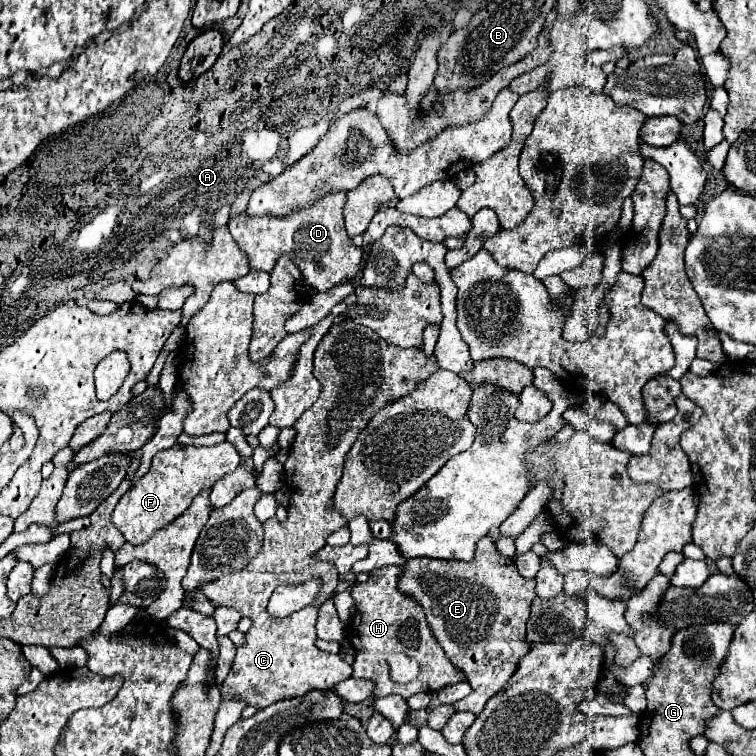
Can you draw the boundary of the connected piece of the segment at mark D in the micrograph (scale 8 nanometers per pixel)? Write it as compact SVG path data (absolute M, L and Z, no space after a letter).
M344 193L320 197L320 201L316 201L308 209L302 209L282 219L246 217L242 213L230 219L228 227L240 251L248 255L250 269L270 273L276 261L282 255L288 255L296 263L296 267L302 271L302 277L308 285L312 285L316 291L328 291L340 281L352 279L362 259L362 249L352 245L352 239L348 237L344 229L344 217L342 217L344 201L346 201Z

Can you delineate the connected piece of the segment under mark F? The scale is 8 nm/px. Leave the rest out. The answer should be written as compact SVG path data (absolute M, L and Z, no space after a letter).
M230 441L214 447L174 445L172 449L164 449L152 457L152 467L148 469L148 473L122 495L122 499L114 507L112 523L120 529L128 543L142 545L156 531L178 519L200 491L212 489L220 477L232 473L240 465L240 461L242 457Z

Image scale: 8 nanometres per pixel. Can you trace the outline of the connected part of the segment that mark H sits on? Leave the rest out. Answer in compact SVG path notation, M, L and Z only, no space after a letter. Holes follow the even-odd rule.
M384 567L372 571L370 579L366 583L354 583L352 585L352 599L356 601L356 613L348 625L348 641L352 643L356 651L356 659L352 663L354 677L366 677L376 681L374 697L384 697L384 695L402 695L408 699L414 693L426 691L434 693L446 685L454 685L458 681L464 681L466 677L452 667L444 651L440 649L438 641L434 639L426 617L424 609L420 603L400 591L398 579L400 571L404 567ZM394 653L404 653L412 659L418 659L420 663L420 673L416 679L408 683L396 683L390 679L390 669L388 669L388 657Z

